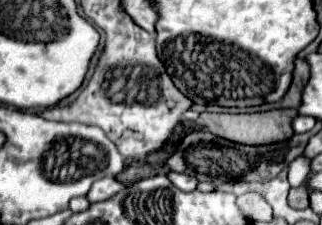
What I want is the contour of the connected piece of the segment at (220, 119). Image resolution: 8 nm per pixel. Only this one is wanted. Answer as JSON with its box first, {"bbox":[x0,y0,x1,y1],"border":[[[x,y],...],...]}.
{"bbox":[200,109,296,145],"border":[[[272,109],[244,115],[200,113],[200,121],[210,133],[228,141],[242,145],[266,145],[292,137],[292,119],[296,115],[296,109]]]}

